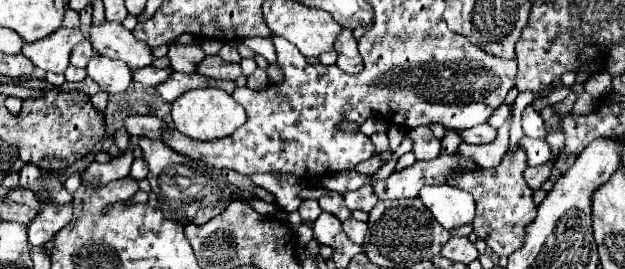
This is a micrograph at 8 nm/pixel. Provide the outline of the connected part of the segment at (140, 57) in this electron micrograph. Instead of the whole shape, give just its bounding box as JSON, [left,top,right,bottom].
[90,22,154,72]

